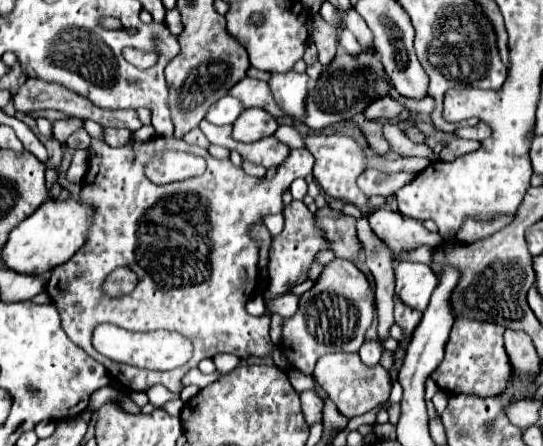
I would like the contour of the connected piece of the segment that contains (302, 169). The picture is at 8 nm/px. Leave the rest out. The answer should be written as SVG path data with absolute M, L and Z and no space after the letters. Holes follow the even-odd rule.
M155 136L145 142L133 138L127 146L121 148L111 148L103 140L91 138L91 146L87 152L89 152L89 168L81 182L79 198L83 202L93 202L95 206L93 228L89 232L89 240L75 256L51 270L51 278L45 288L61 314L61 324L67 336L77 346L81 346L91 358L103 364L113 380L117 380L125 390L131 392L145 392L155 384L163 384L173 394L181 394L183 390L181 380L189 372L189 368L197 366L197 362L201 362L203 358L213 358L215 354L221 352L229 352L239 358L269 356L275 348L269 338L269 316L251 316L245 310L247 302L255 296L259 288L259 268L257 268L259 240L251 234L251 228L263 224L265 216L283 212L283 192L295 178L305 178L307 174L311 174L315 160L313 154L309 154L307 148L295 148L287 156L287 160L277 168L277 174L269 180L249 176L245 174L243 168L237 168L231 160L217 160L207 150L199 146L187 146L183 140L175 138ZM165 148L179 148L179 150L189 148L191 152L203 156L207 160L207 174L165 186L155 186L143 174L143 166L151 158L151 154ZM121 266L131 268L141 278L131 294L111 298L103 292L103 282L113 270ZM99 324L115 324L131 332L145 332L145 330L179 332L191 340L193 358L185 366L167 372L155 372L113 362L103 354L99 354L97 350L93 350L91 334Z

